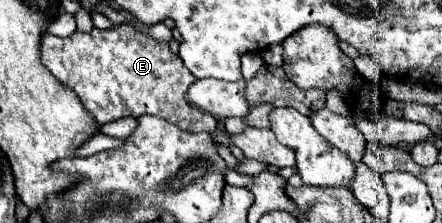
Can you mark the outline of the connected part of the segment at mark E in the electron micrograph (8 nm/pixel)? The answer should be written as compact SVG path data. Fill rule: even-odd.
M119 25L107 31L93 27L89 33L75 31L71 37L43 35L41 61L55 75L55 79L77 93L85 109L99 123L111 123L123 117L155 115L183 131L213 133L217 121L193 107L185 93L195 77L185 69L183 61L169 51L167 43L139 35L131 25Z

